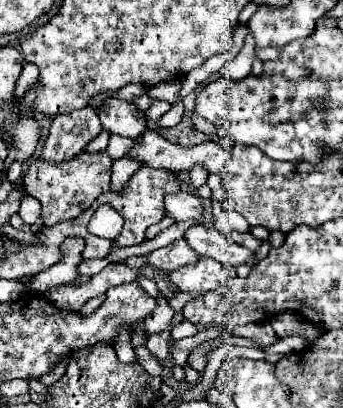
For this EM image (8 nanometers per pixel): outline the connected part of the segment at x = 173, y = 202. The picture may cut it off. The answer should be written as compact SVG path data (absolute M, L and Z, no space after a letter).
M187 191L167 195L165 197L165 211L169 217L175 219L175 223L181 223L181 221L191 221L195 225L205 223L201 197L187 193Z

